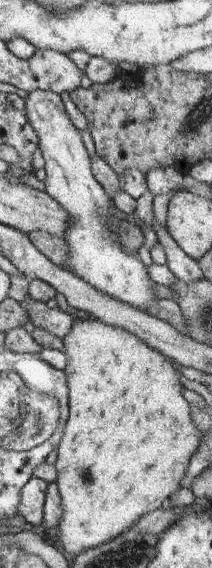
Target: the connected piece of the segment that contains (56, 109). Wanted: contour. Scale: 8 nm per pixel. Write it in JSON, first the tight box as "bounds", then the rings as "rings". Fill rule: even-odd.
{"bounds":[25,91,158,313],"rings":[[[52,91],[28,92],[25,113],[36,133],[38,147],[45,162],[46,192],[68,215],[68,229],[64,233],[69,246],[66,269],[98,292],[147,313],[147,305],[158,300],[153,293],[153,285],[156,283],[149,278],[147,267],[139,259],[138,253],[134,257],[122,249],[120,242],[110,239],[111,231],[116,233],[116,229],[106,227],[104,215],[120,218],[110,211],[110,207],[114,207],[113,202],[92,174],[90,155],[84,146],[80,130],[74,127],[66,113],[61,96]]]}

